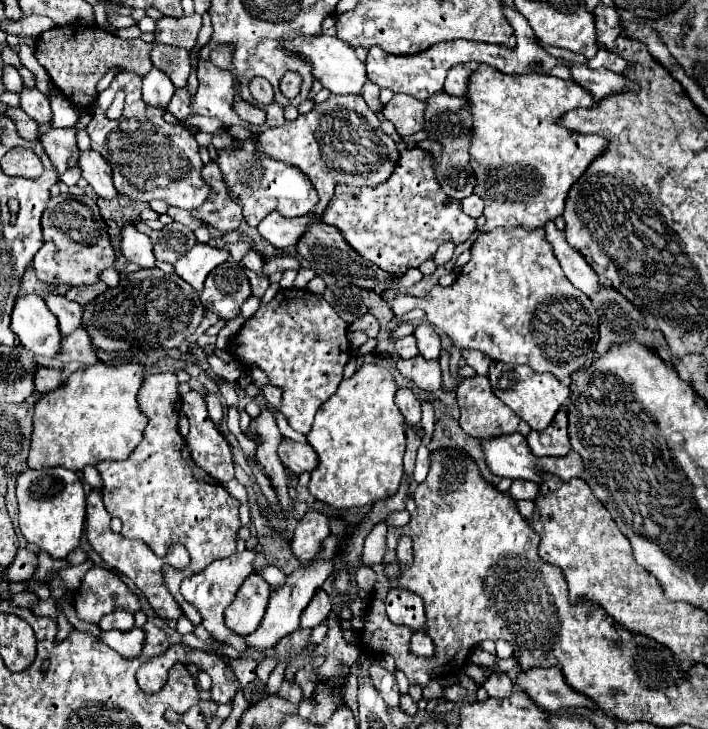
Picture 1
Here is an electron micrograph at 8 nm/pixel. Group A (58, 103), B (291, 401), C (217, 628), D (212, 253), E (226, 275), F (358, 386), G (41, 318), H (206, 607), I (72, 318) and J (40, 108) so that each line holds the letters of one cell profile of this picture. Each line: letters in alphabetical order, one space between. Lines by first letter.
A
B
C H
D
E
F
G
I
J

